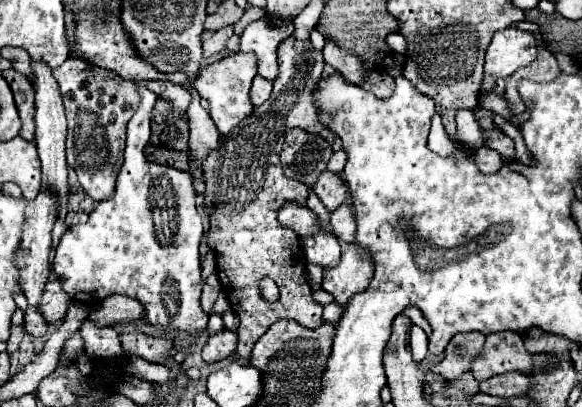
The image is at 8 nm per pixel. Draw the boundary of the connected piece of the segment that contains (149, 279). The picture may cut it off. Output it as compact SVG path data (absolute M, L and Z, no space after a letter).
M139 86L139 94L139 110L127 124L127 148L123 152L125 160L117 174L115 192L93 208L85 224L71 226L63 232L57 246L53 270L59 278L63 278L61 288L75 302L95 304L111 294L125 294L137 298L143 304L147 322L157 330L197 336L207 328L209 314L201 308L203 278L199 262L199 242L203 238L203 222L195 204L193 176L170 166L151 163L145 158L143 148L147 146L147 138L151 136L149 112L153 110L157 96L145 86Z

